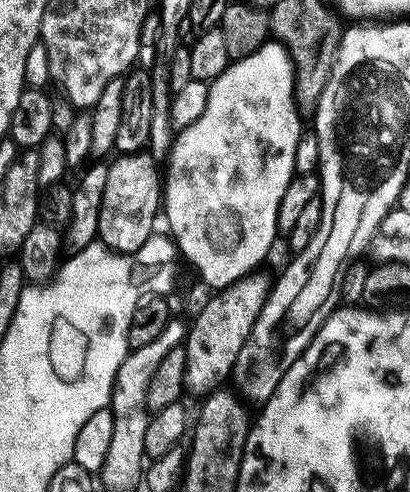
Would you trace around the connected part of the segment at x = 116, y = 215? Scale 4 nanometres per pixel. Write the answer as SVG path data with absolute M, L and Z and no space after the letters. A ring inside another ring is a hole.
M149 153L118 155L115 160L110 163L108 169L108 181L104 184L104 201L100 201L98 239L111 251L130 255L140 249L150 235L155 234L154 222L157 219L159 222L160 219L164 183L160 178L159 164Z

